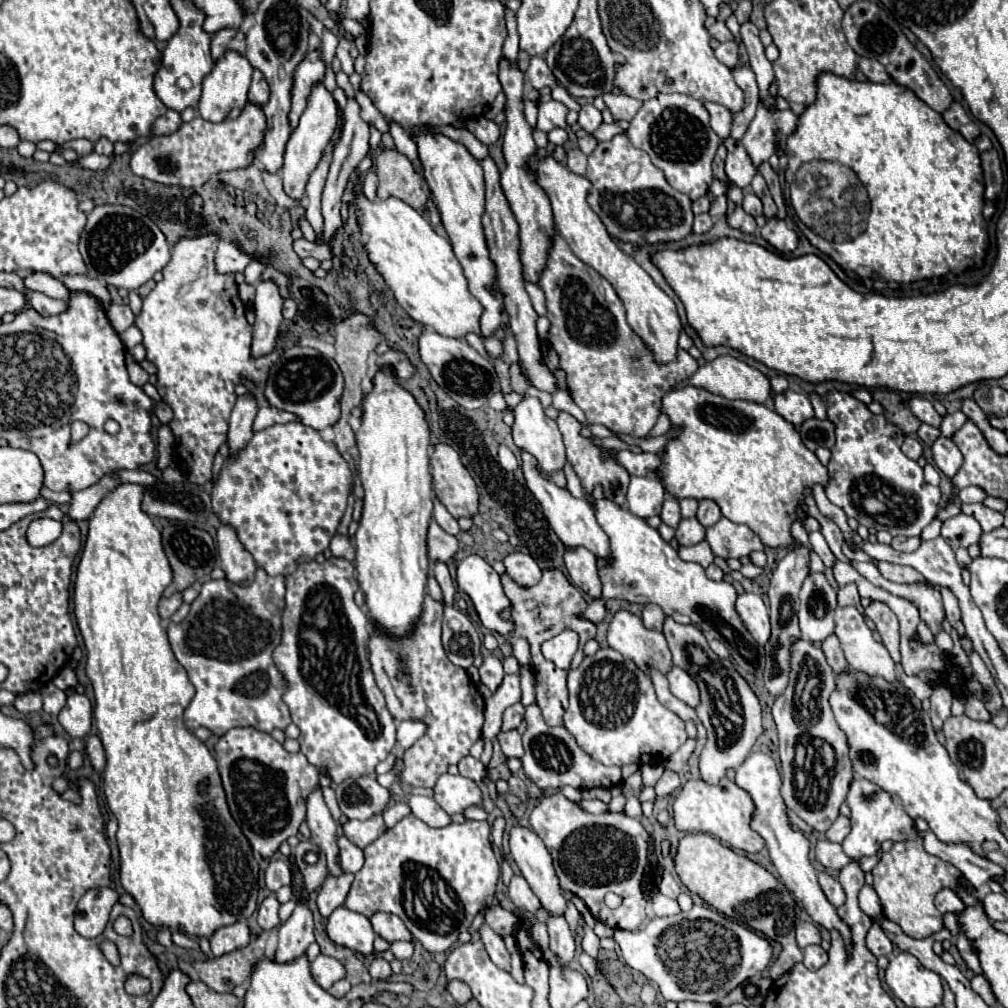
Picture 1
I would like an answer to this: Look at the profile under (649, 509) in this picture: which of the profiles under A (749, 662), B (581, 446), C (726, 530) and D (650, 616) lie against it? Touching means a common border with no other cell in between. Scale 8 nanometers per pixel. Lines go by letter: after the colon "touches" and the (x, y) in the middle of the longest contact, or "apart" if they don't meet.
A: touches (634, 513)
B: touches (626, 491)
C: apart
D: apart

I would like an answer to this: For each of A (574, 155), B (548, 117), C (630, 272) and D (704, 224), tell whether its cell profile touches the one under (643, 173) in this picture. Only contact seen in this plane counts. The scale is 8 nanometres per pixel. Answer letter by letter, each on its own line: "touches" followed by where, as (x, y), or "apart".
A: touches (587, 166)
B: apart
C: touches (596, 213)
D: touches (692, 224)

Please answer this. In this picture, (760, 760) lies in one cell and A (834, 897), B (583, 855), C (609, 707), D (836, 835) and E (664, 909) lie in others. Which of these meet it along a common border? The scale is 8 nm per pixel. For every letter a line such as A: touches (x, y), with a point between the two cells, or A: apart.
A: touches (824, 892)
B: apart
C: apart
D: apart
E: apart

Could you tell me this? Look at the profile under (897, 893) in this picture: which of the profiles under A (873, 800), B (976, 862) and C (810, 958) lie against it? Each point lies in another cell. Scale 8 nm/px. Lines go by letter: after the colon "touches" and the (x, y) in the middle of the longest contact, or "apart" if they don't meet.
A: touches (905, 840)
B: touches (940, 857)
C: apart

